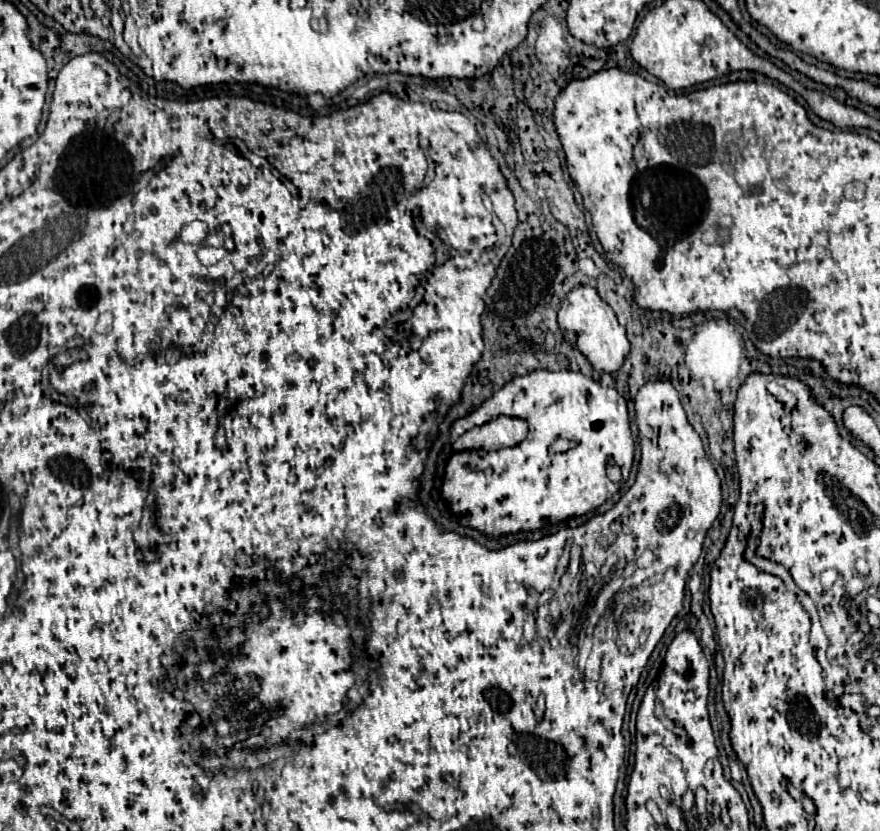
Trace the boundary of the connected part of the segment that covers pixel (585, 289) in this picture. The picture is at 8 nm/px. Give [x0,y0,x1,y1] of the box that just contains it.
[558,286,630,372]

